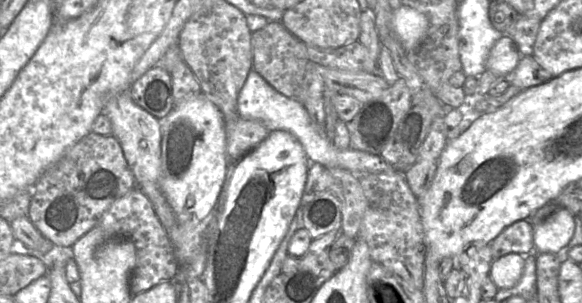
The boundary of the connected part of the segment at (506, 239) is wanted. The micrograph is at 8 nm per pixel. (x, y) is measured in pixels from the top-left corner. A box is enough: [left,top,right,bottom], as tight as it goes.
[492,220,534,259]

